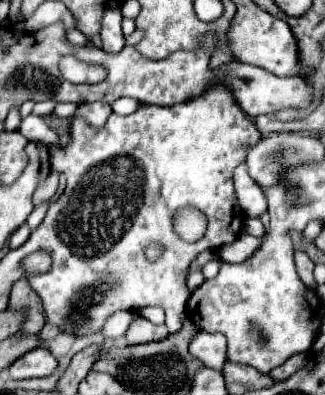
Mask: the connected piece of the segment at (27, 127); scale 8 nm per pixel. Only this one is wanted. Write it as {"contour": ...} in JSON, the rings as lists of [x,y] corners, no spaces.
{"contour":[[[26,116],[18,128],[18,132],[22,132],[28,140],[40,140],[40,142],[48,142],[50,150],[55,150],[60,148],[59,137],[50,130],[46,128],[46,122],[40,118],[40,116]]]}

